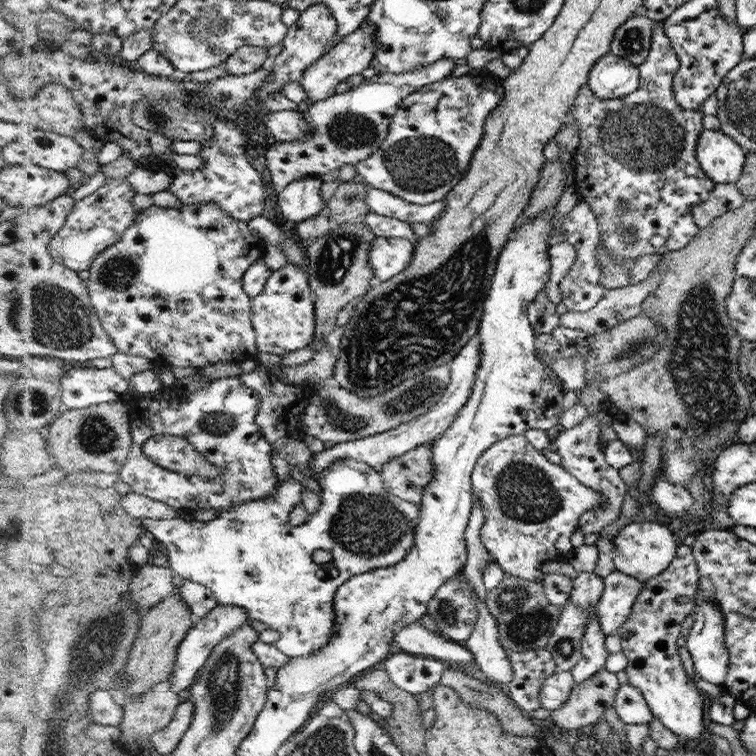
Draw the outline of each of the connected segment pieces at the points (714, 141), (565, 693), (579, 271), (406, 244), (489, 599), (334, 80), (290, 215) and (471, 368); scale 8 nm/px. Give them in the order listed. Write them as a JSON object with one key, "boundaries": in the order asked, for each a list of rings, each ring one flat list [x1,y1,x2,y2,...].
{"boundaries":[[[704,130,697,144,697,158,715,184,735,184,744,173,747,152,724,131]],[[556,671,548,676,539,690,541,708,550,711,560,709,569,700,575,685,576,681,568,671]],[[578,201,563,218,565,240,576,248,576,261,568,274,560,282,561,302,570,311,586,312,606,294,607,288,600,282,601,266,596,259,596,250,600,246,600,229,596,213,590,204]],[[377,237,370,253,373,273,380,282,388,280,410,266,414,256,413,242,405,238]],[[506,575,496,589,488,591,485,604,498,620,501,644,507,652,545,648,561,620,562,608,548,602,542,582,528,582,516,576]],[[362,24,361,28,352,34,344,36,328,52,325,52,310,68,304,72,304,78,299,82,308,95,304,101,304,107,325,98,330,98,337,92,337,86,353,77,361,74,363,70,371,66,371,62,376,54,377,43,374,42,374,31,370,24]],[[320,176,302,177,280,192,278,206,291,227,317,217,324,210,324,199,320,196,324,181,324,177]],[[474,336,449,363,452,380,449,386,445,388,445,393,438,399,438,403,430,408,428,413,423,414,421,417,414,418,412,421,405,422,385,433,375,434,355,441,338,443,331,448,314,453,313,476,315,476,315,479,318,481,321,472,330,465,333,465,336,461,354,459,379,468,394,457,400,457,401,454,408,453,409,450,416,449,421,444,434,441,457,420,458,413,460,413,469,402,469,397,473,394,473,388,476,384,478,369,481,368,480,364,481,342,477,336]]]}

